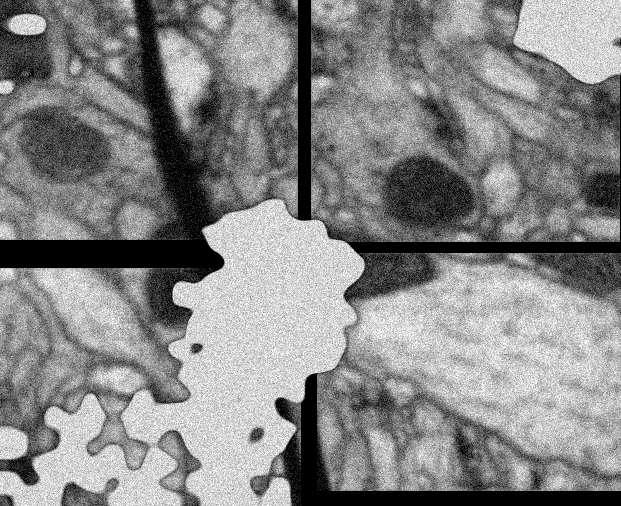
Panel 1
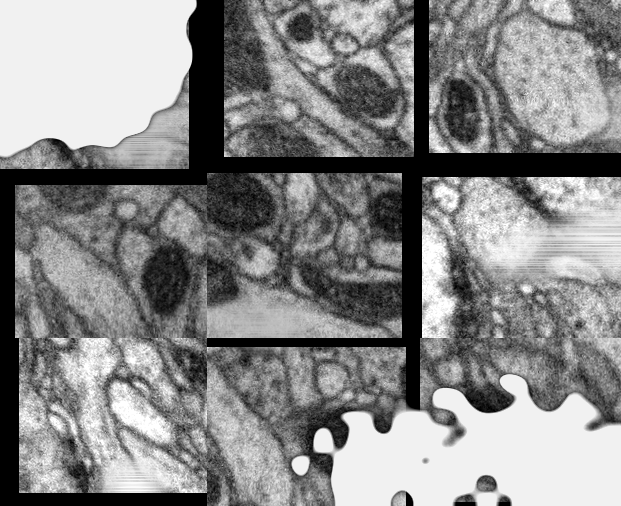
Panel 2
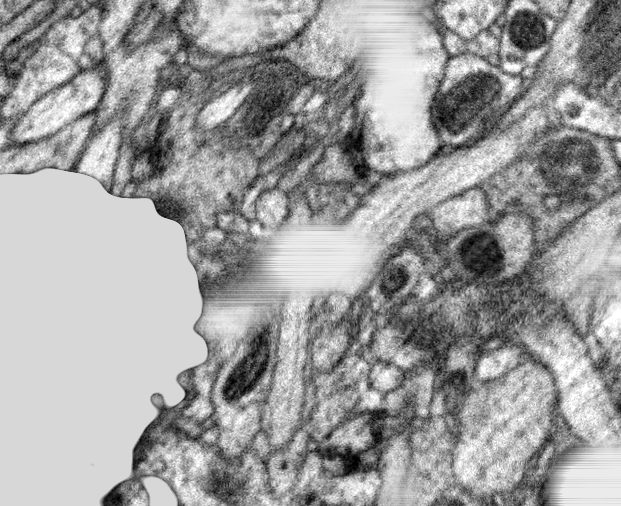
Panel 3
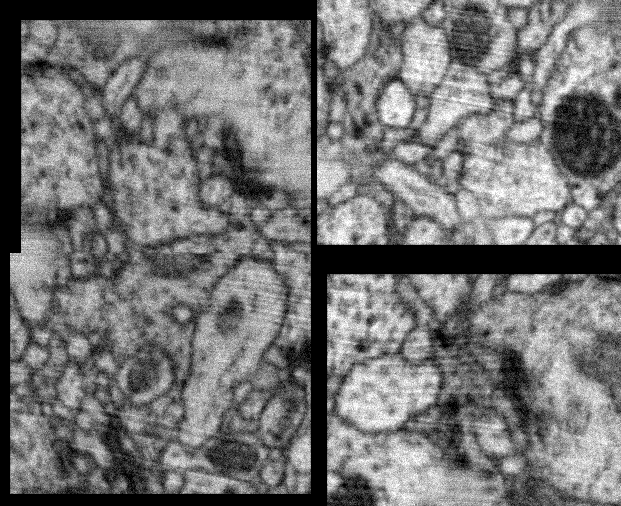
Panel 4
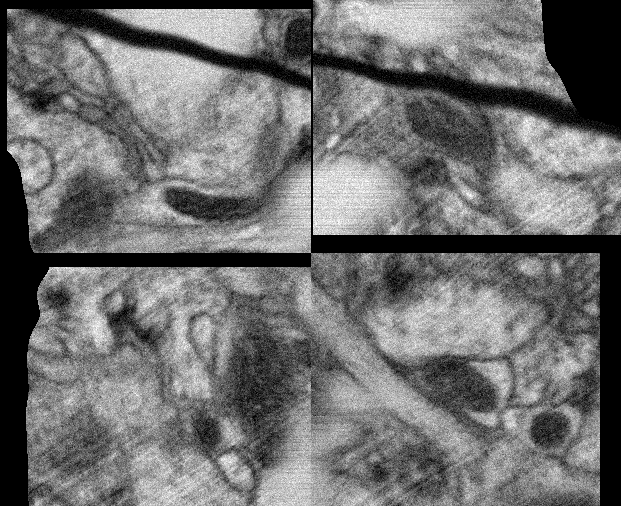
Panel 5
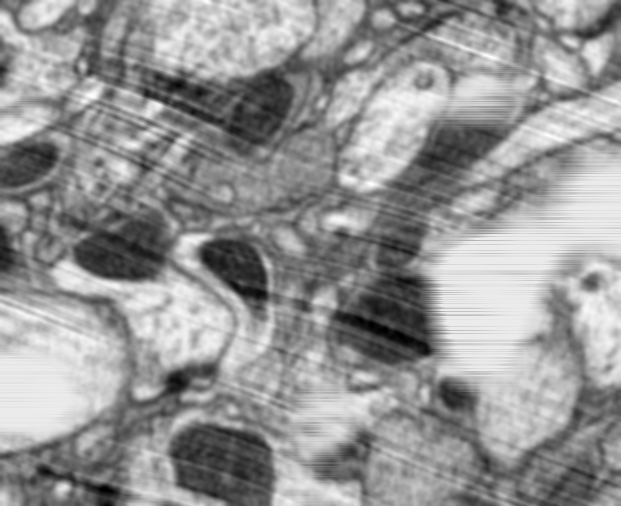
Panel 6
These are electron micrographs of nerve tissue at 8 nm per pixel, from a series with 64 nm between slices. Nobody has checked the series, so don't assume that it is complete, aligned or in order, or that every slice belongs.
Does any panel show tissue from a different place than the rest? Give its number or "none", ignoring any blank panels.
4

